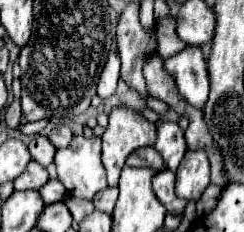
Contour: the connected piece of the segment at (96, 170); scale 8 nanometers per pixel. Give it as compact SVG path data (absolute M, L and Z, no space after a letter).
M73 136L65 150L55 152L59 180L75 198L93 200L99 190L107 188L105 168L101 162L99 136Z

